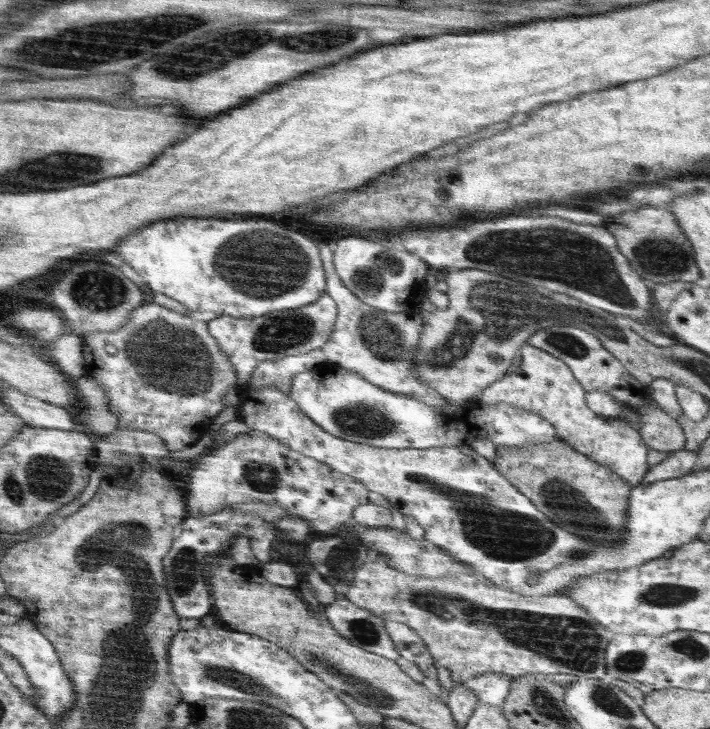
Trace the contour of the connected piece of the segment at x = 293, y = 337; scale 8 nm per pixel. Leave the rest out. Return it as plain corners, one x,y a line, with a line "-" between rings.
324,294
317,302
300,308
272,311
252,318
220,315
206,324
208,333
216,339
216,344
220,345
220,349
236,367
238,383
242,384
252,375
260,361
309,353
322,346
332,334
337,314
336,302

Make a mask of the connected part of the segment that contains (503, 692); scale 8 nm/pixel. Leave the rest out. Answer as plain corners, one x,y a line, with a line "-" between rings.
494,672
475,676
474,678
462,681
468,690
472,690
478,696
478,703
490,704
500,707
510,692
512,680
504,674

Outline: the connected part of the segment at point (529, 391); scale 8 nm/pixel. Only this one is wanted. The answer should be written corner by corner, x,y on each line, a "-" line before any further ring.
524,344
518,354
522,356
521,364
480,393
481,406
505,403
532,414
540,414
553,424
560,441
609,468
632,487
638,485
649,471
647,452
650,449
639,432
619,418
600,417
592,412
585,400
587,393
574,378
572,370
552,354
528,344

